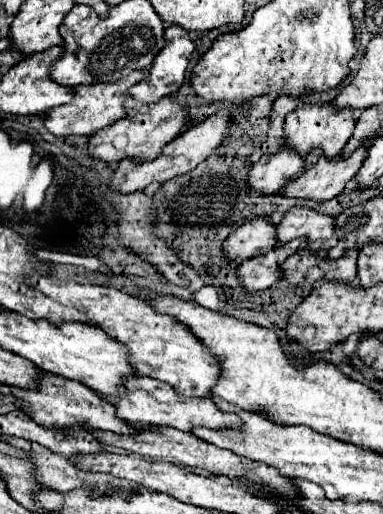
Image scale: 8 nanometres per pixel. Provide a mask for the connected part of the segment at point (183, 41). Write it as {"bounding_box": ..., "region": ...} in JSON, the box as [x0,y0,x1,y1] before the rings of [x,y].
{"bounding_box":[129,25,193,103],"region":[[[169,25],[165,29],[165,51],[157,53],[149,67],[149,79],[129,89],[129,97],[141,103],[157,103],[165,95],[177,93],[185,81],[185,69],[193,55],[193,41],[183,27]]]}

